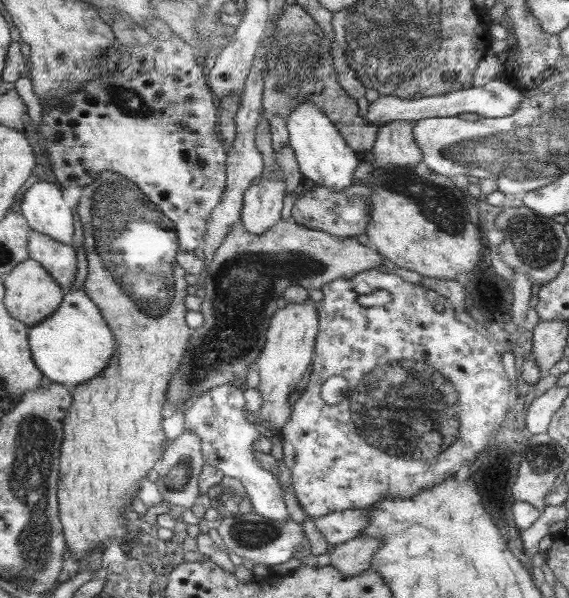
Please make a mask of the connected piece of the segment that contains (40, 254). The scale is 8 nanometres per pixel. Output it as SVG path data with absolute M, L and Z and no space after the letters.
M32 229L30 233L30 255L42 263L50 271L55 281L65 289L66 293L73 290L78 280L79 266L76 248L56 242L47 234Z

